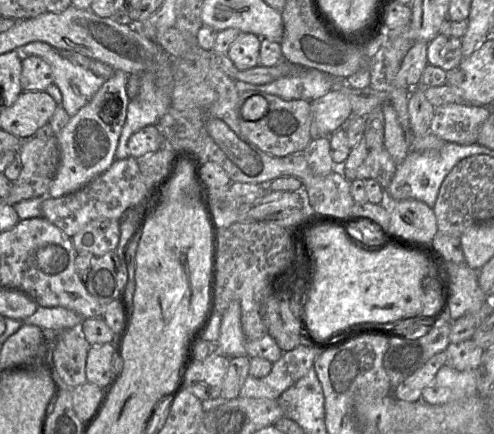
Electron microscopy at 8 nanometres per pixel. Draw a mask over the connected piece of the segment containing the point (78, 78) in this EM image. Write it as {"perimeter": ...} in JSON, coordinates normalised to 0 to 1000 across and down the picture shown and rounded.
{"perimeter":[[[89,97],[57,99],[36,118],[47,131],[75,129],[99,147],[107,194],[119,203],[128,224],[126,247],[142,270],[154,265],[221,182],[192,173],[180,157],[148,147]]]}

